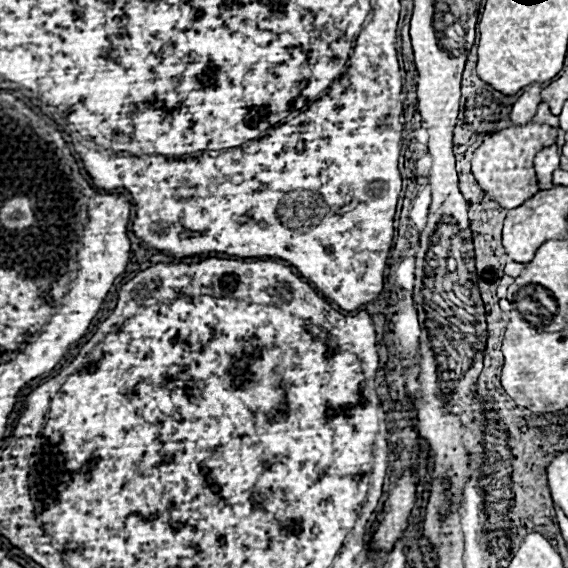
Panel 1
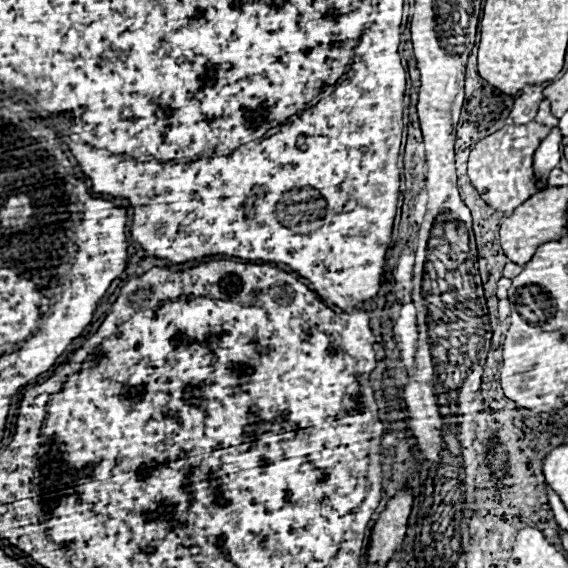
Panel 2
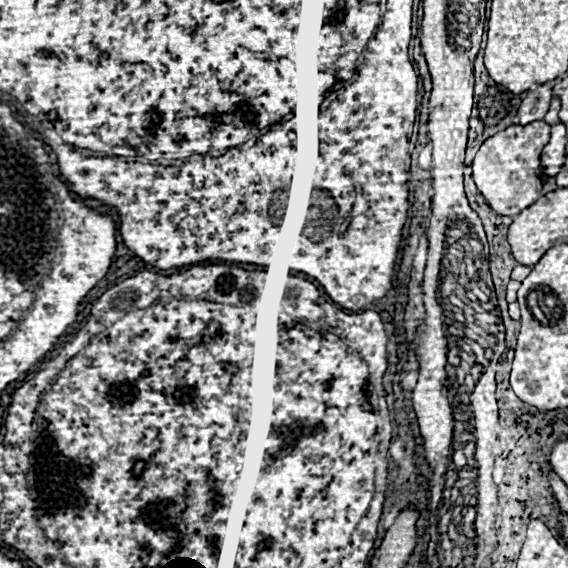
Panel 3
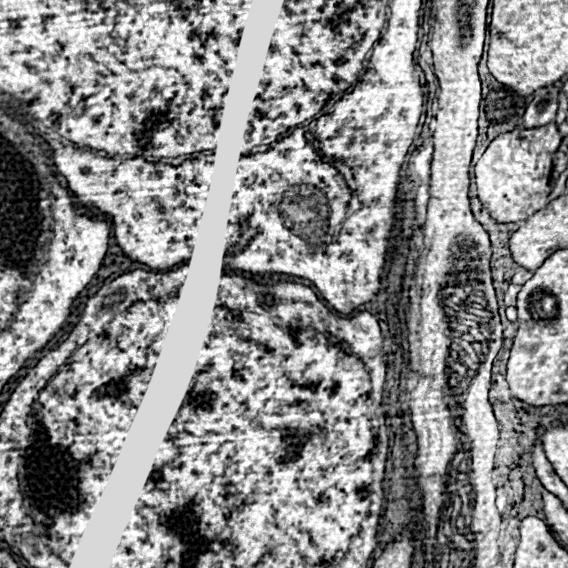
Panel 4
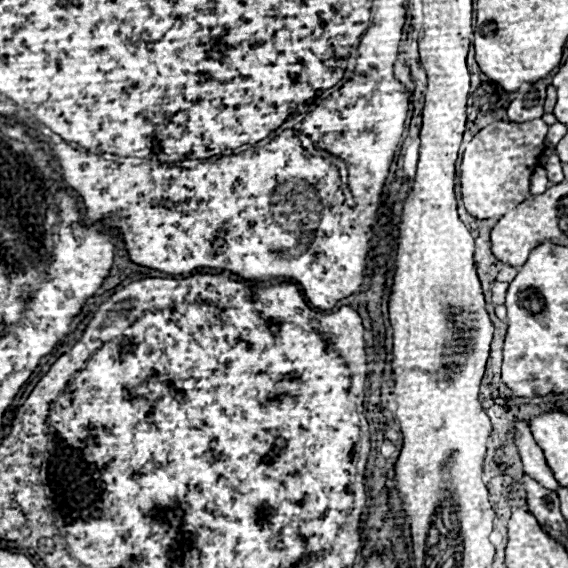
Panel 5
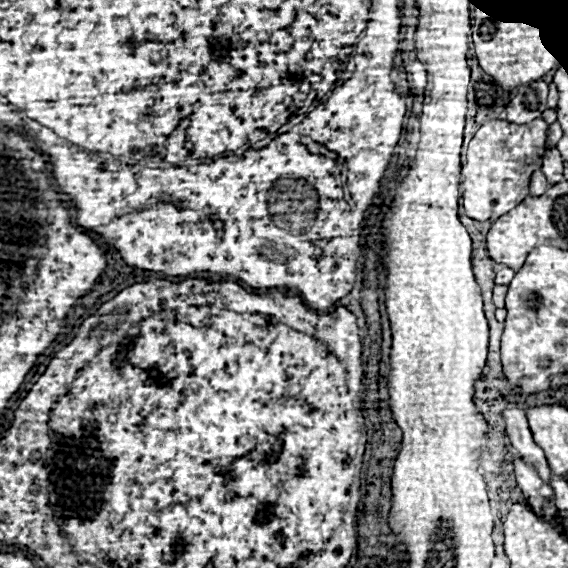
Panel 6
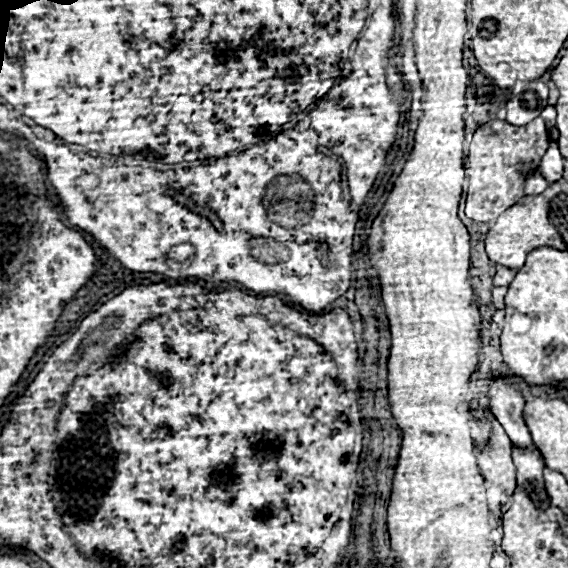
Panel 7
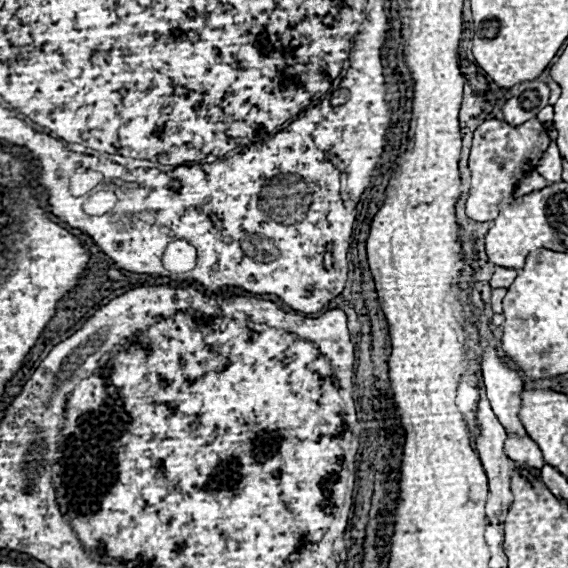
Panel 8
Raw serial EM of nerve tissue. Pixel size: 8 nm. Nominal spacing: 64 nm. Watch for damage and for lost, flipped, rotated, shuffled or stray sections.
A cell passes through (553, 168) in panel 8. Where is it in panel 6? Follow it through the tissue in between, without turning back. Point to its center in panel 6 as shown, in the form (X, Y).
(553, 165)

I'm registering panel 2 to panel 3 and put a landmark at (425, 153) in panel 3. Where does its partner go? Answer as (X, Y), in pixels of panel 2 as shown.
(415, 152)

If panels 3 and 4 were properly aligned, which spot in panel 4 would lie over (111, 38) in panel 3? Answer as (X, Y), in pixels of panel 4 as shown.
(118, 36)

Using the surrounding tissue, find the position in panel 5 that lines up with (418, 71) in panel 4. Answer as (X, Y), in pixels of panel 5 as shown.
(405, 67)

